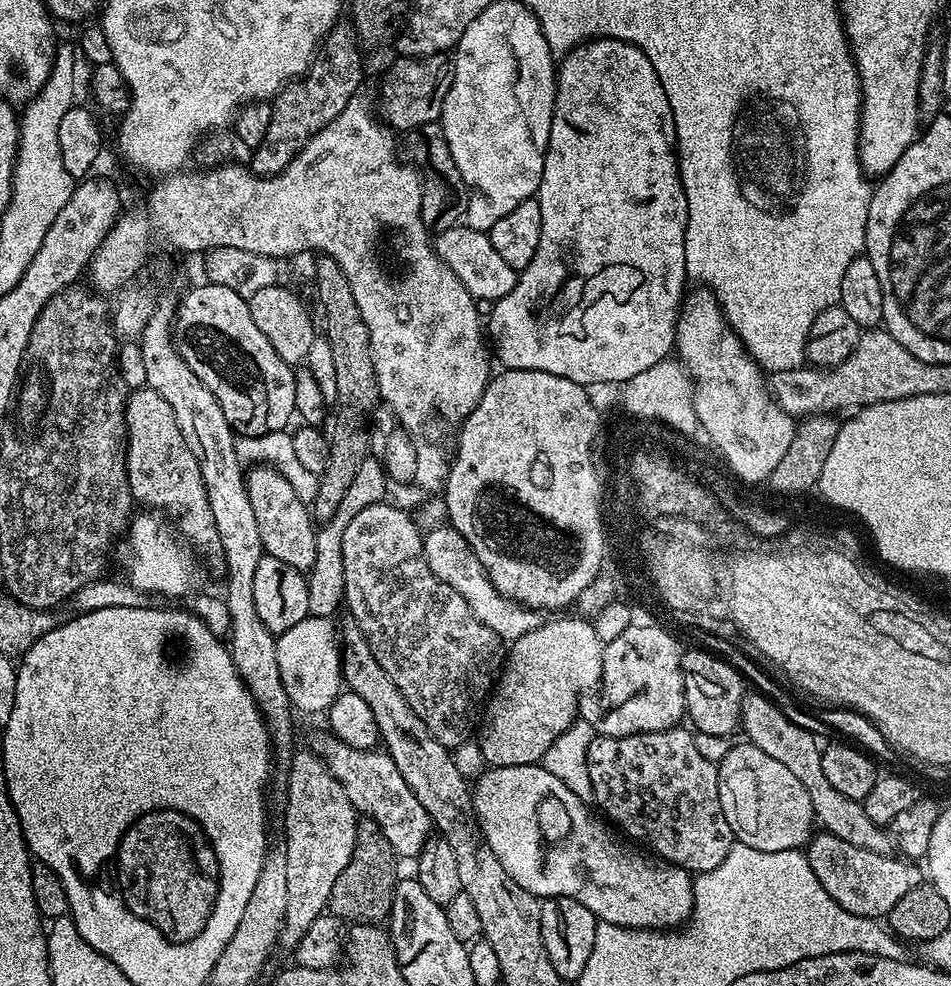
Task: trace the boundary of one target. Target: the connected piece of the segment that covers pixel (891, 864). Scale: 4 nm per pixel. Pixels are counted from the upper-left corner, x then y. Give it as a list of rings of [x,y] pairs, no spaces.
[[[820,830],[809,839],[806,855],[810,870],[822,882],[822,890],[850,914],[884,918],[894,905],[910,890],[922,882],[922,868],[919,863],[895,855],[874,854],[874,850],[855,848],[850,842],[842,842],[834,834]]]

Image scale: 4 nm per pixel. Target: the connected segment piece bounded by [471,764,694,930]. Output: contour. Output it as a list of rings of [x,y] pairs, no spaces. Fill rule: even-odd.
[[[540,764],[489,767],[475,777],[471,793],[476,821],[480,823],[490,850],[494,850],[506,874],[510,874],[522,890],[538,898],[569,896],[574,902],[582,902],[586,910],[594,913],[597,921],[623,928],[676,930],[691,917],[693,877],[686,869],[661,860],[623,839],[616,840],[617,833],[599,815],[592,816],[593,809],[580,800],[574,790],[566,790],[566,786]]]

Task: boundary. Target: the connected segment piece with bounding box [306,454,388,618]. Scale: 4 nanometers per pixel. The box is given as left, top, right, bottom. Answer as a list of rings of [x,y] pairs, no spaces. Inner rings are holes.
[[[374,454],[368,455],[366,460],[358,466],[358,472],[350,488],[346,490],[341,505],[334,512],[334,518],[321,523],[316,531],[314,566],[309,569],[306,579],[308,582],[307,606],[311,616],[330,618],[338,606],[341,607],[345,592],[345,570],[342,563],[342,537],[346,534],[347,527],[359,511],[366,506],[383,503],[387,499],[387,473],[383,461]]]

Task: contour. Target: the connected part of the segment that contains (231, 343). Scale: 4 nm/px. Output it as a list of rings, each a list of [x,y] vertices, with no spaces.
[[[202,283],[189,287],[189,292],[179,297],[176,305],[176,319],[172,322],[172,342],[178,354],[190,370],[198,376],[198,382],[218,398],[226,422],[232,424],[233,433],[240,436],[265,436],[271,432],[283,432],[294,420],[296,411],[294,402],[294,384],[296,373],[293,365],[278,358],[278,350],[270,346],[266,334],[258,330],[254,318],[250,318],[250,306],[247,299],[226,286]]]

